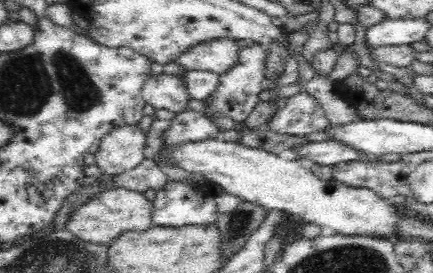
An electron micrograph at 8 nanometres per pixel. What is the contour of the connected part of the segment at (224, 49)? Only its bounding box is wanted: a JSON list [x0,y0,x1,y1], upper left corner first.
[175,39,240,75]

